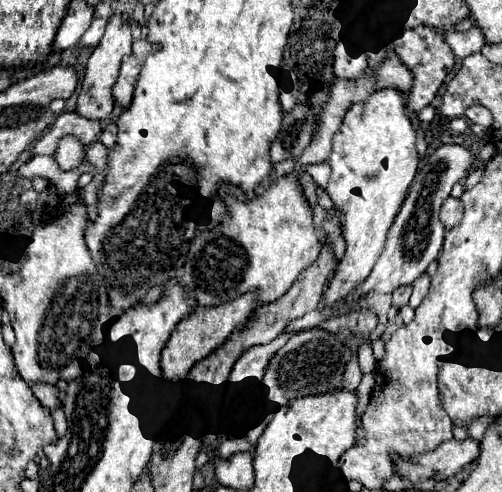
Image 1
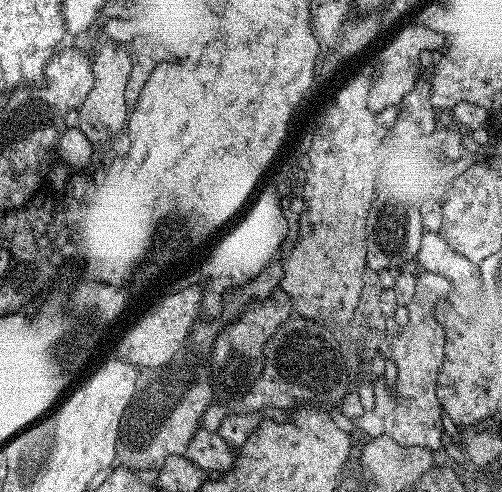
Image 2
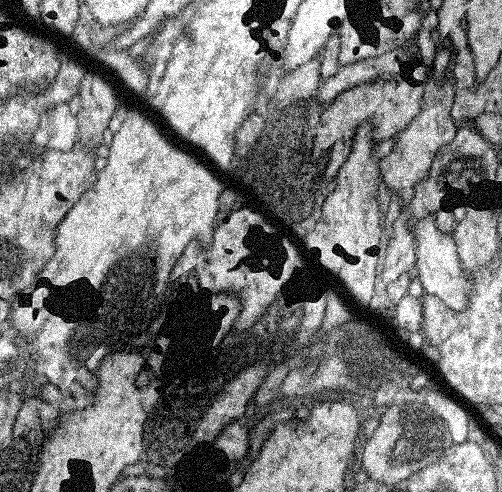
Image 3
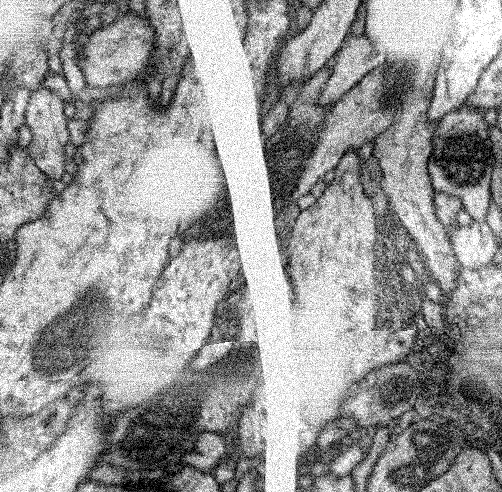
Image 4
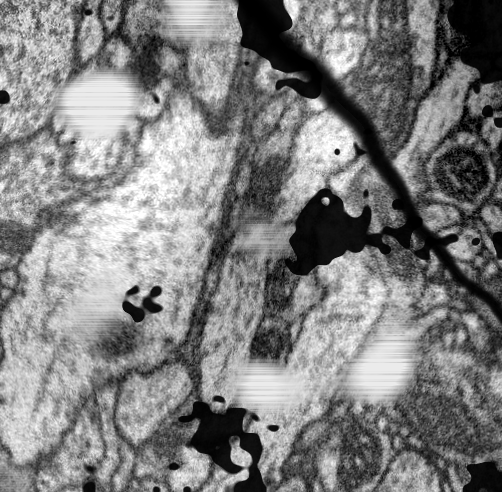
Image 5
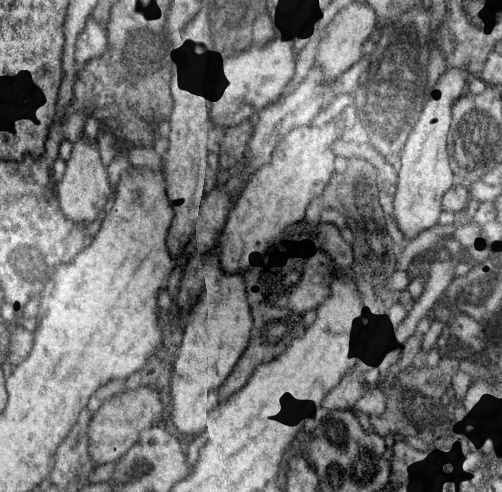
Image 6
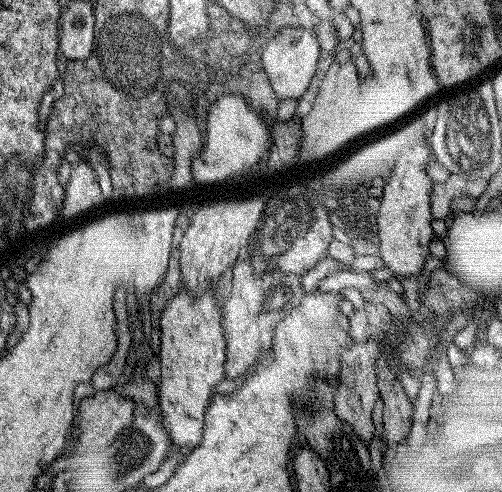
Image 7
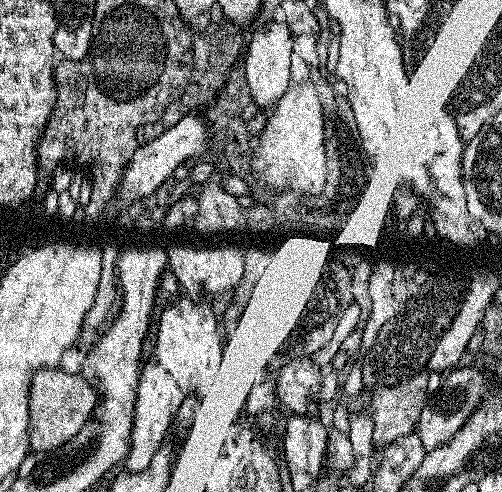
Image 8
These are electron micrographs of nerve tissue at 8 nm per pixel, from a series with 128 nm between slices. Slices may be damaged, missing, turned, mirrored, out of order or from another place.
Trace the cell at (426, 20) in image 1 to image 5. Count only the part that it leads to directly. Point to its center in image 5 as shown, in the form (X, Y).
(342, 49)

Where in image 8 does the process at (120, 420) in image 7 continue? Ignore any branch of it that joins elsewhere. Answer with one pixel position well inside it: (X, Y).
(58, 406)

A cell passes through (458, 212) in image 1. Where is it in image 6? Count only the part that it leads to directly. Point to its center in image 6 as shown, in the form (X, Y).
(456, 200)

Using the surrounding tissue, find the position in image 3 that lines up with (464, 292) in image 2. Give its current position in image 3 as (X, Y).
(471, 308)

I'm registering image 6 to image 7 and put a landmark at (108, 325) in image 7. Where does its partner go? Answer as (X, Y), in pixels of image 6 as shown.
(120, 348)

